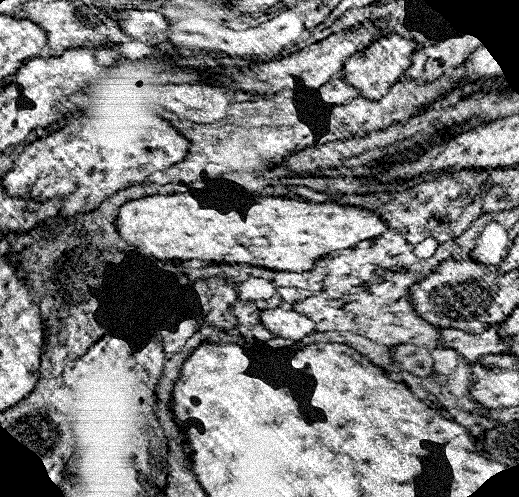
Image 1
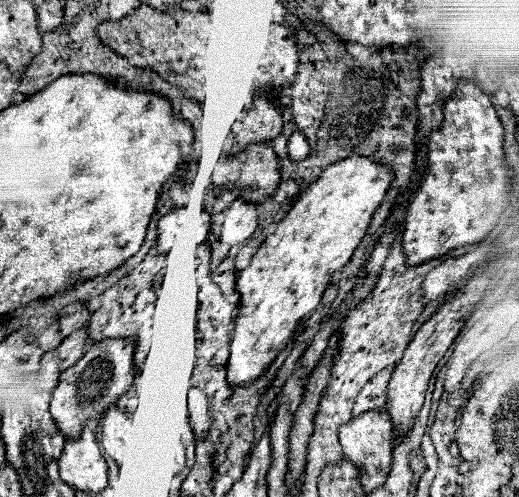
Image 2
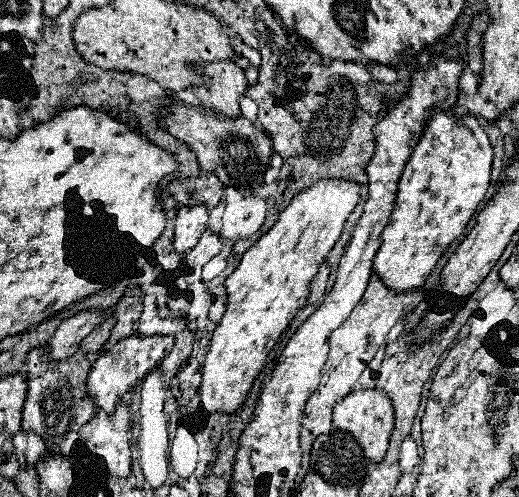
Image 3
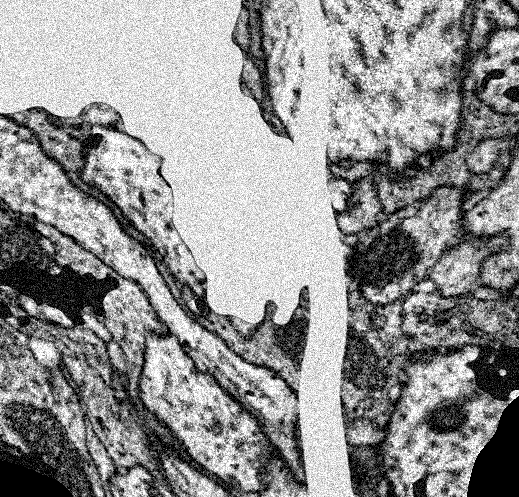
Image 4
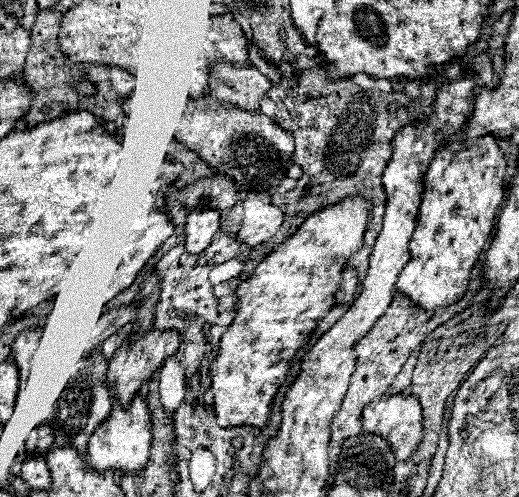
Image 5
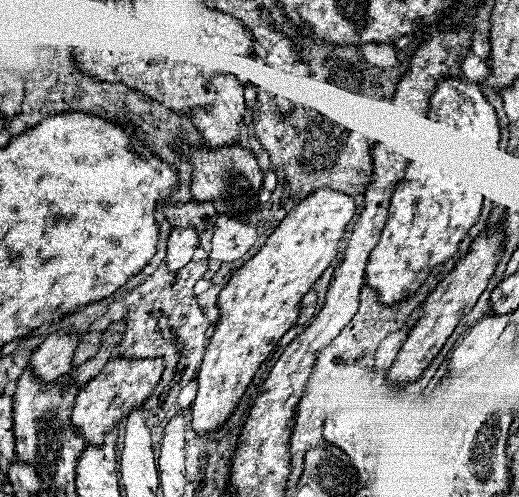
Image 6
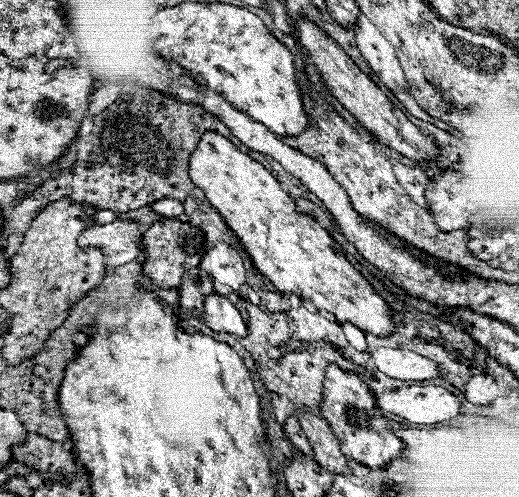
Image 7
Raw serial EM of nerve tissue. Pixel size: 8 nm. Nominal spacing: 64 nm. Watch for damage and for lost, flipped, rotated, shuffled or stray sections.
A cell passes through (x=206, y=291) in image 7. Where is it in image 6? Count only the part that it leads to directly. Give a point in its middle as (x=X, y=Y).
(x=199, y=216)

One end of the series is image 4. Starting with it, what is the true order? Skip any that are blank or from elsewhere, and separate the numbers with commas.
4, 5, 3, 6, 7, 2, 1

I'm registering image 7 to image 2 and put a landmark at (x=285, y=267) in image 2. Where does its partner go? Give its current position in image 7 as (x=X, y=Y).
(x=275, y=245)

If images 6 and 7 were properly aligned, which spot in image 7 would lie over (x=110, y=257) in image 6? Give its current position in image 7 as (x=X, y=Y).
(x=223, y=390)

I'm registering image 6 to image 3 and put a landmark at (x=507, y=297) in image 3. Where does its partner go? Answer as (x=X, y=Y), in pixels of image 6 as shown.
(x=498, y=323)

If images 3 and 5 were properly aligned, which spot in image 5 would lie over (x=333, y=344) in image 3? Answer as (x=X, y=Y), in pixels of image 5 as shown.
(x=357, y=353)

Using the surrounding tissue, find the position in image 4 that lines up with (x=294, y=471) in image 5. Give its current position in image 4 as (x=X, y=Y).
(x=32, y=178)

